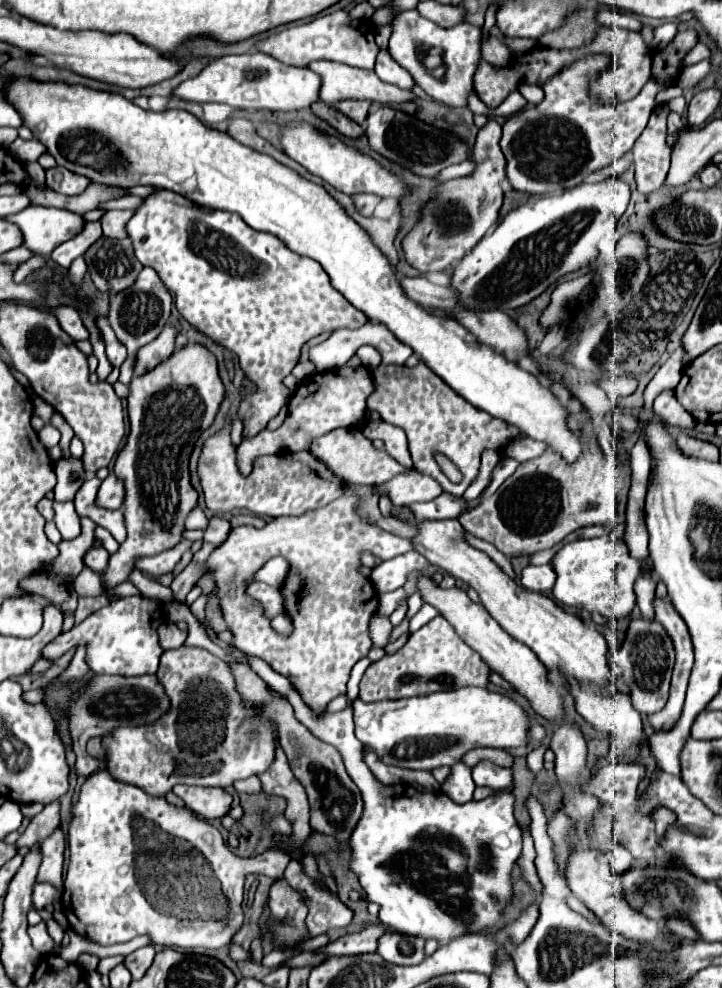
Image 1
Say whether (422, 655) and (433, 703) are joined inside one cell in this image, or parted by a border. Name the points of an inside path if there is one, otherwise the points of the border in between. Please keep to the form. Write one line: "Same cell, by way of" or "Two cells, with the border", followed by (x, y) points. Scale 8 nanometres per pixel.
Two cells, with the border (359, 697), (362, 702), (368, 703), (377, 702), (378, 700), (399, 700), (414, 696), (425, 696), (436, 692), (459, 690), (470, 686), (490, 687)

